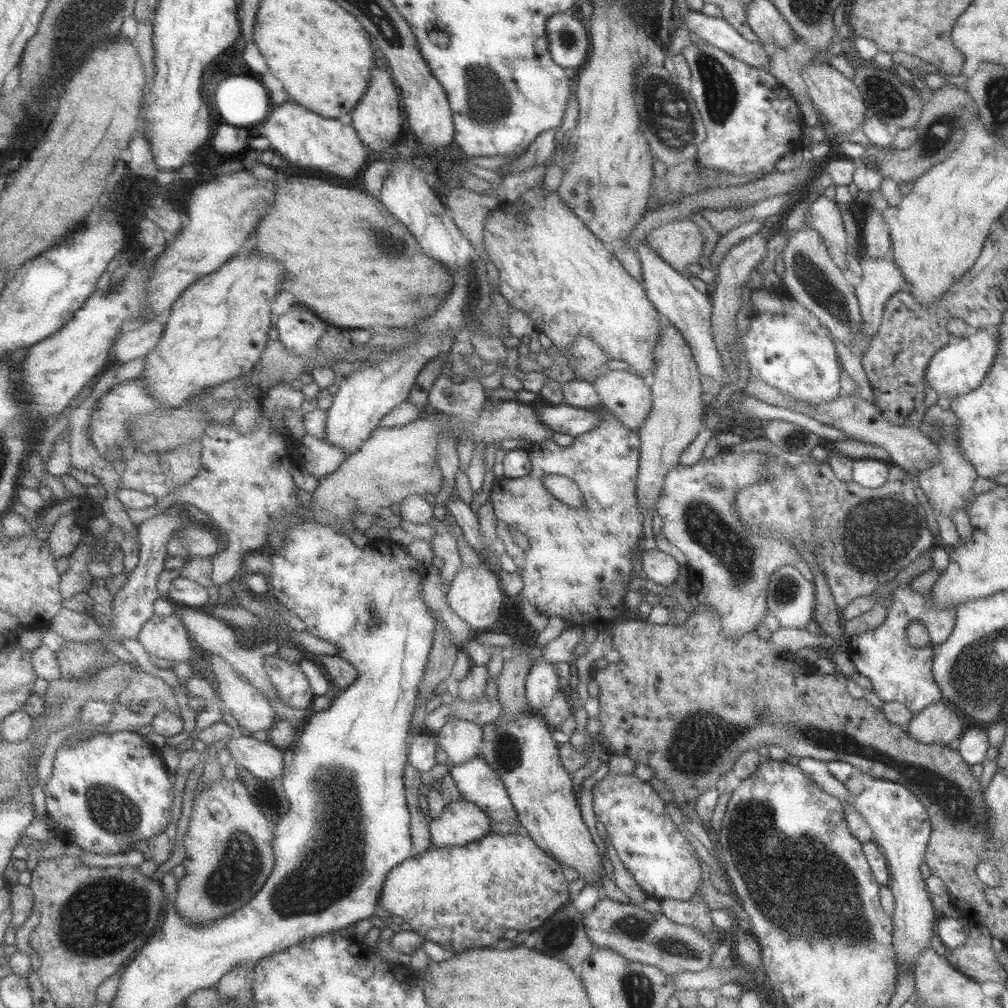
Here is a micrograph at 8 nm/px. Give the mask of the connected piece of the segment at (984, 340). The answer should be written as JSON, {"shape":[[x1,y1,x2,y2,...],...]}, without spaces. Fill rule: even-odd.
{"shape":[[980,328,970,336,951,340,931,358,926,367,925,380,927,386,934,389,939,396,947,394,954,399,956,396,970,393,982,384,994,362,999,345,999,334,984,329,986,328]]}

